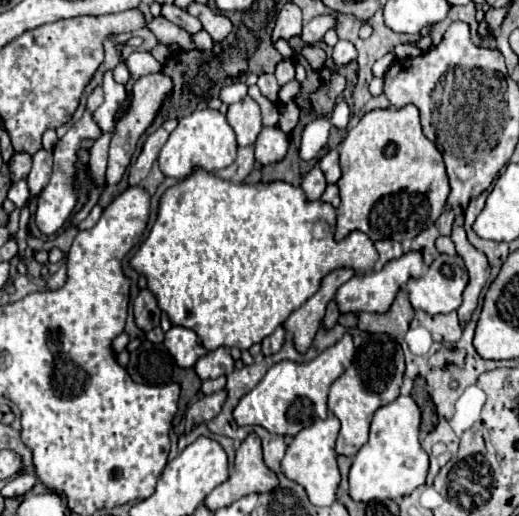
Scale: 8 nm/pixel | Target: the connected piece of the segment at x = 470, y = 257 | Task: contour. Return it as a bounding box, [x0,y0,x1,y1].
[451,212,489,324]

